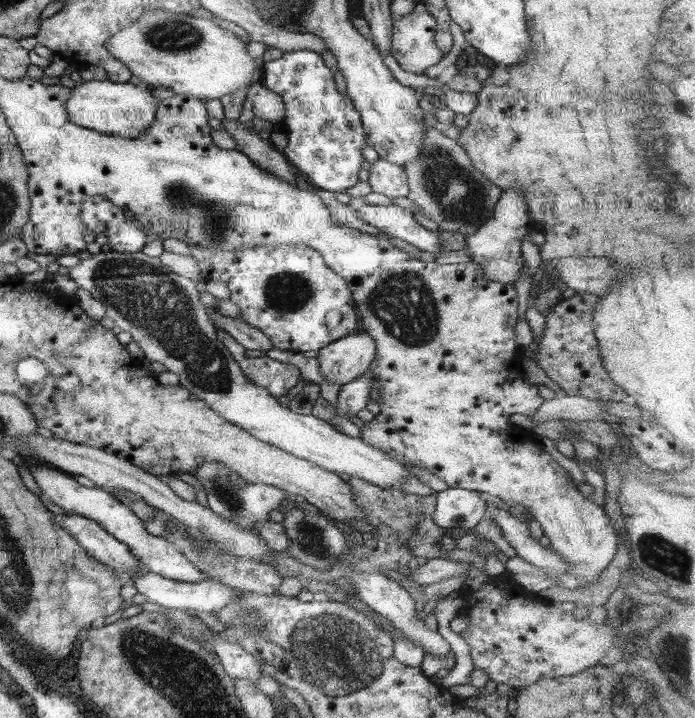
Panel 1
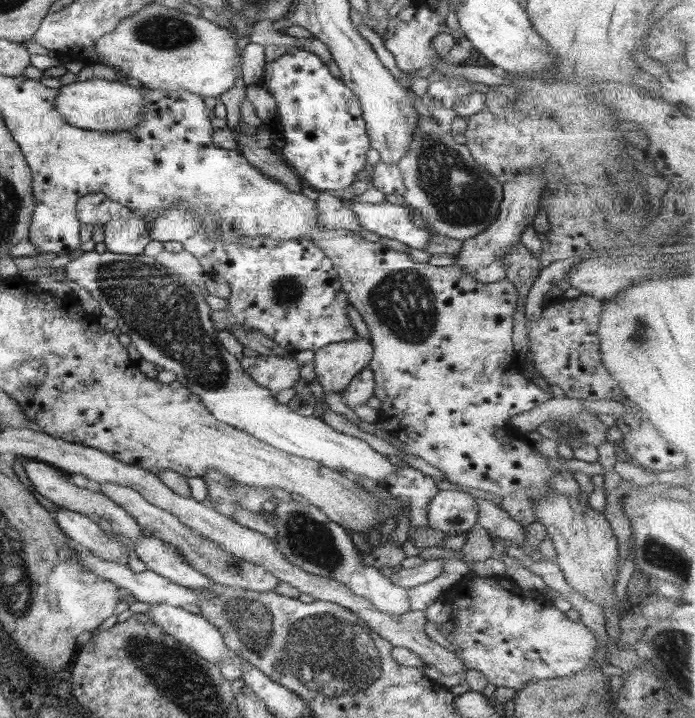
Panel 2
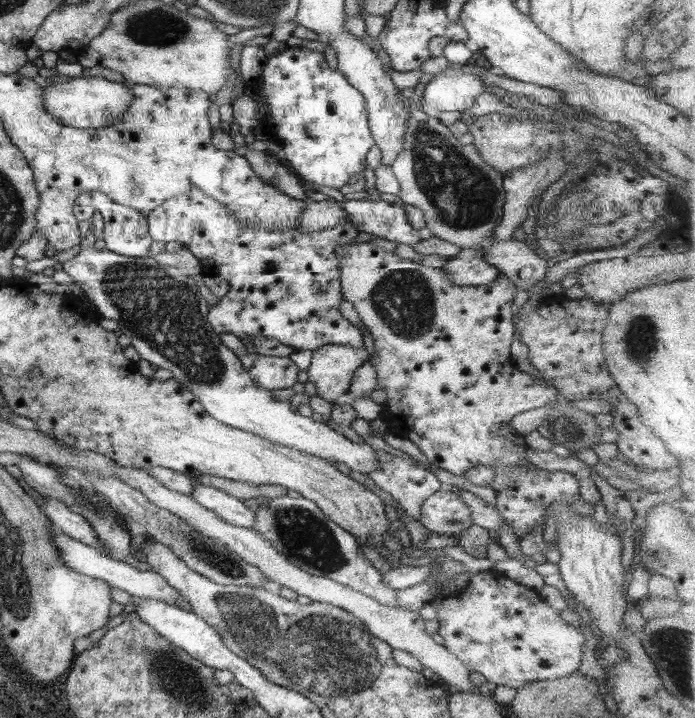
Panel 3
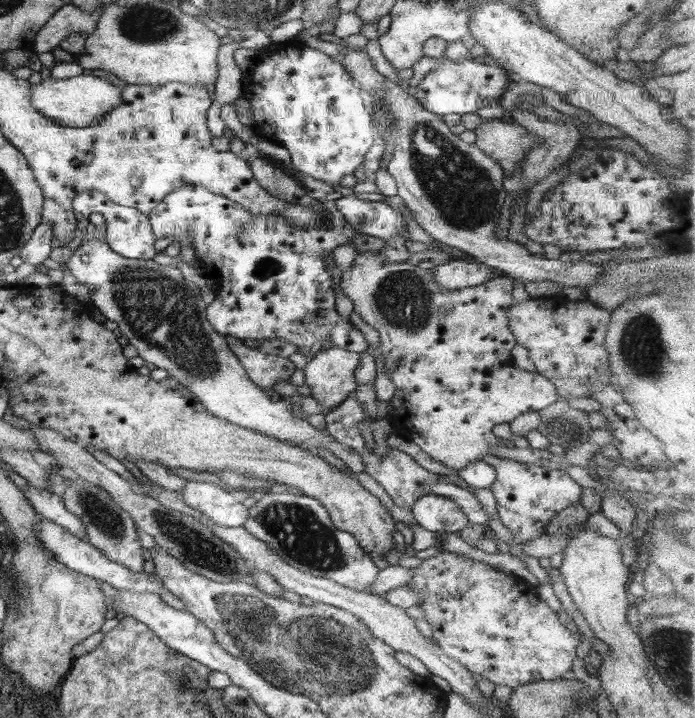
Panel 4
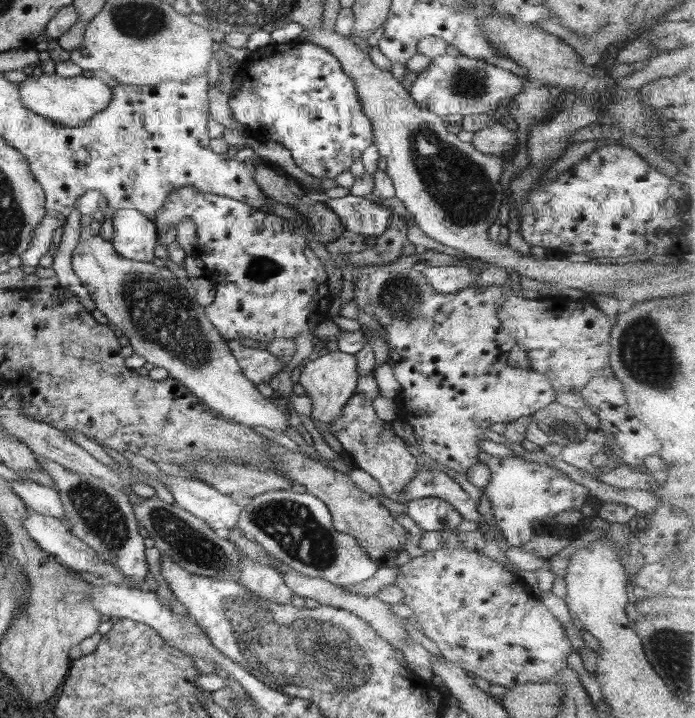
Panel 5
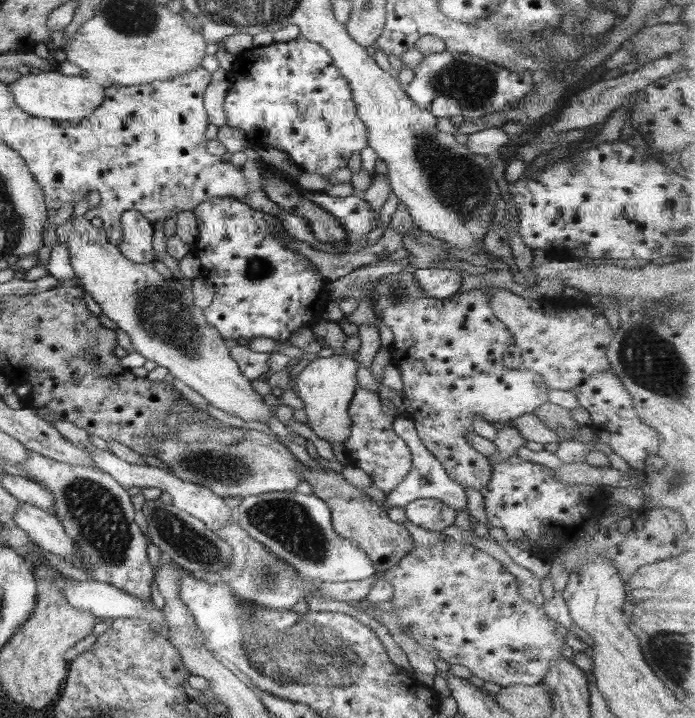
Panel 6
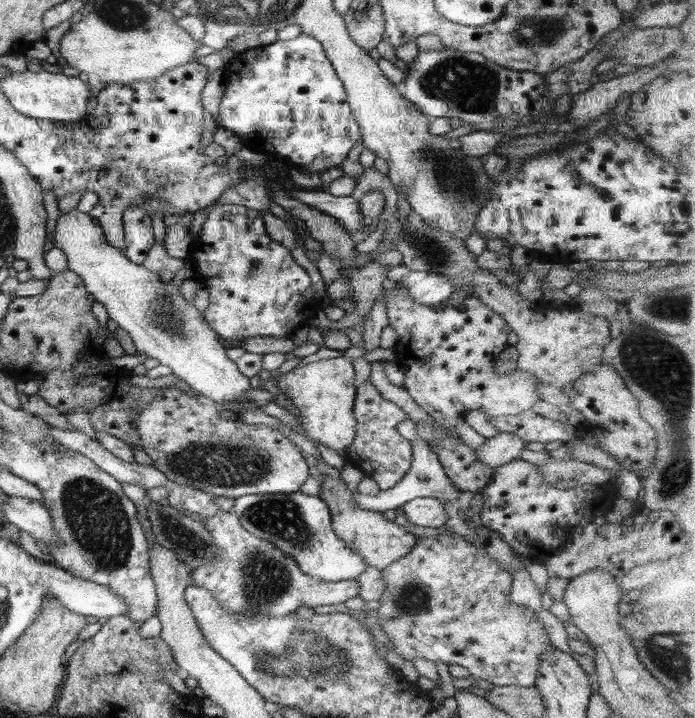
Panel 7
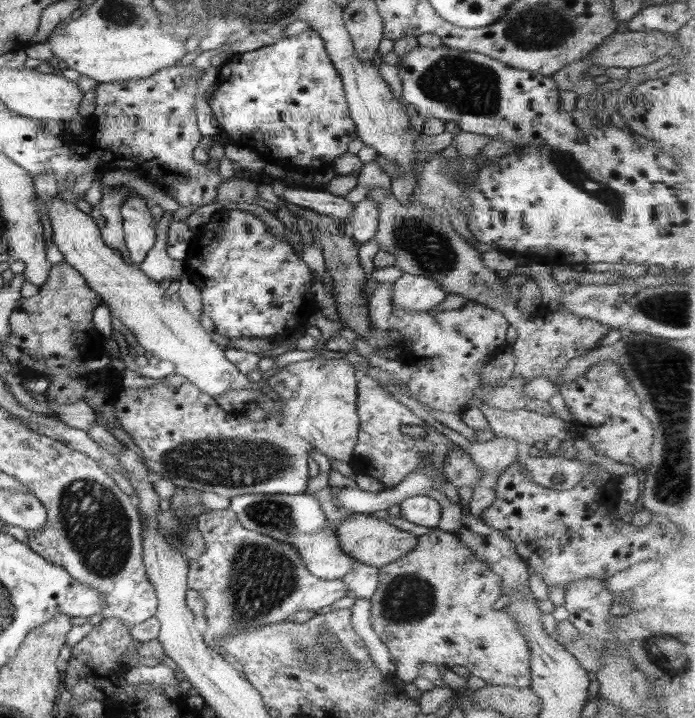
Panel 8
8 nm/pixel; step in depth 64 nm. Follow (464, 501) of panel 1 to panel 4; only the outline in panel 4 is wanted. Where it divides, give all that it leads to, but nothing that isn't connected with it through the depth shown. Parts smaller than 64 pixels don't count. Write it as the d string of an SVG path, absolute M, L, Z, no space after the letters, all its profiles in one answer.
M437 494L423 495L411 507L416 522L432 532L459 532L471 522L455 500Z

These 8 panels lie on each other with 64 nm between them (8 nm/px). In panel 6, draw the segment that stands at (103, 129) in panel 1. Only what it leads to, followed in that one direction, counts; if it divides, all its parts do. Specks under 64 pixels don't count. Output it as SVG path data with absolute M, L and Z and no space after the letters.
M42 71L39 74L28 73L21 75L14 82L8 82L9 89L12 91L16 104L24 113L30 114L34 118L44 118L56 121L57 123L79 124L84 121L92 112L98 108L105 99L105 88L99 84L94 77L67 76L60 71Z

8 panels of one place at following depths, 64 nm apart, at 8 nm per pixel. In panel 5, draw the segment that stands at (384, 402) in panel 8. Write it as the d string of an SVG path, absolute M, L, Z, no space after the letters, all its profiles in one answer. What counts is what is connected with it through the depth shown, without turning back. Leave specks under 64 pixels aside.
M356 391L340 411L333 433L342 444L343 451L354 460L356 468L368 472L378 480L386 497L399 502L403 488L417 474L417 462L391 423L376 416L372 403L372 400Z

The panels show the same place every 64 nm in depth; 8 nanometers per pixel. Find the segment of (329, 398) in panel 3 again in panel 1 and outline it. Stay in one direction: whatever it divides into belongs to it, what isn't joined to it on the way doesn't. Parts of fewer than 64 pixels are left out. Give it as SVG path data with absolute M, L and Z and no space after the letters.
M363 329L324 346L316 360L324 379L342 386L371 370L375 355L376 344L372 336Z

